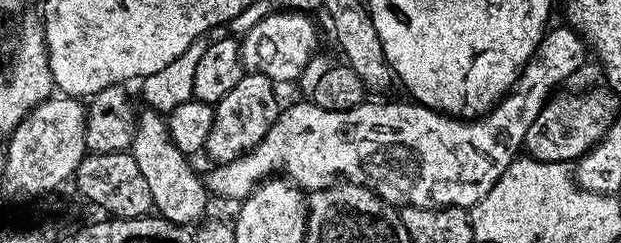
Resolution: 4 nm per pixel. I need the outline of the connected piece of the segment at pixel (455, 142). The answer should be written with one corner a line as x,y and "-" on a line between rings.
552,27
545,32
534,55
524,65
520,78
512,86
512,91
493,109
475,119
461,119
440,113
408,99
384,101
381,105
365,103
350,111
326,111
312,104
311,100
300,99
297,105
292,105
289,109
287,106
281,112
270,131
266,131
262,143
258,143
238,159
208,170
207,190
213,198
225,197
228,201
239,203
273,174
287,175
304,191
325,188
329,183
335,182
332,180
336,176
340,176
349,177
349,182
363,185
365,189
373,189
389,205
471,210
473,205
477,205
492,190
506,167
510,167
510,163
523,150
526,131
530,131
534,119
538,119
538,111
542,111
552,100
559,90
556,88
561,88
570,75
586,62
590,49
584,38
571,27
563,28

